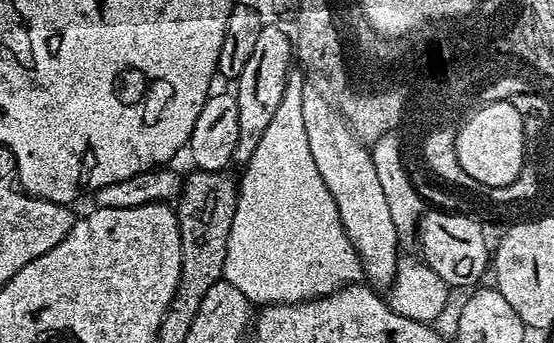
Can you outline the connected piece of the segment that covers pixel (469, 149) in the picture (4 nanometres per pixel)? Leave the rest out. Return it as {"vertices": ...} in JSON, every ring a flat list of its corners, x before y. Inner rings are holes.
{"vertices":[[489,106,481,110,476,118,464,118,460,131,454,134,458,154,458,164,465,179,473,178,480,188,510,184,522,172,525,152,520,147,521,118,511,106]]}

